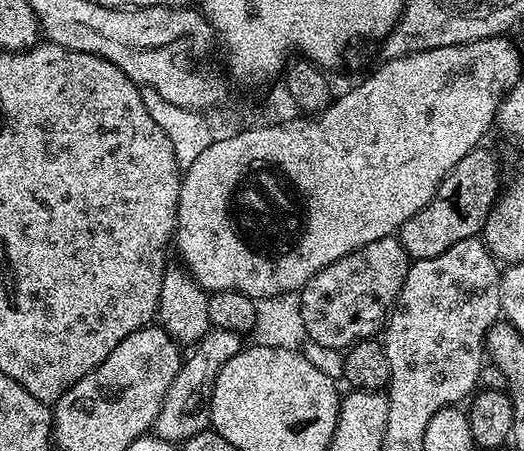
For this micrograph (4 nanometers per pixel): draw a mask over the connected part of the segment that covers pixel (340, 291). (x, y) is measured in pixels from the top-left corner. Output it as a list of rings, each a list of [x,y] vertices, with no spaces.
[[[396,235],[370,241],[370,245],[362,245],[362,249],[354,249],[354,253],[326,265],[326,269],[310,277],[310,281],[306,281],[306,285],[299,290],[307,338],[318,345],[347,349],[358,341],[379,336],[388,322],[388,316],[392,314],[396,298],[400,296],[409,266],[410,260],[406,249]]]

